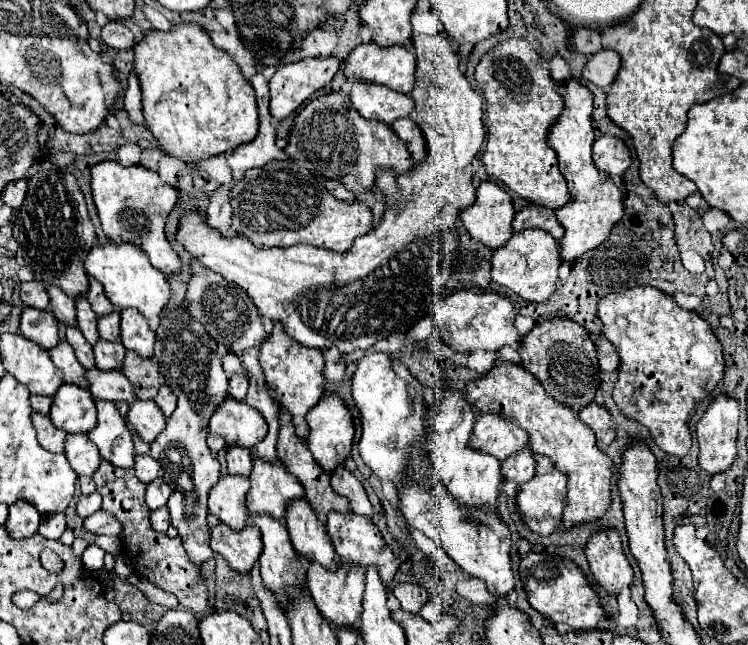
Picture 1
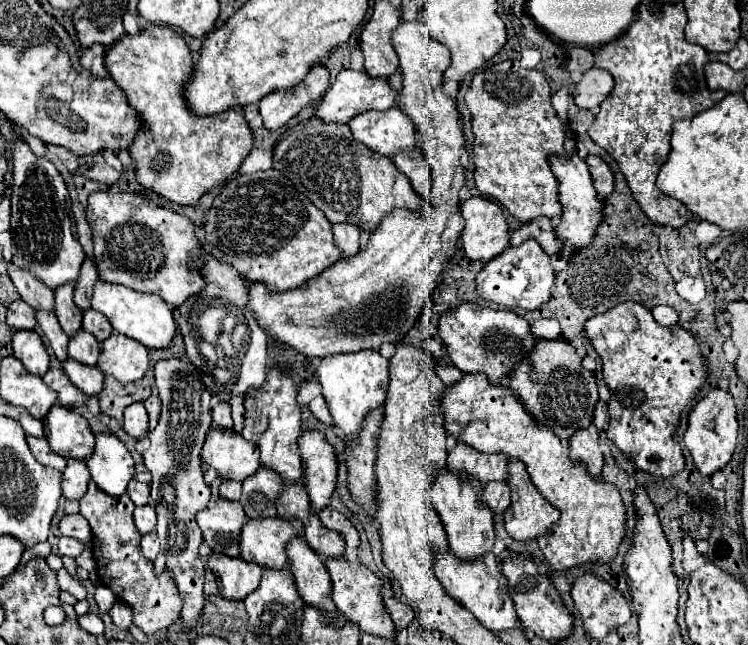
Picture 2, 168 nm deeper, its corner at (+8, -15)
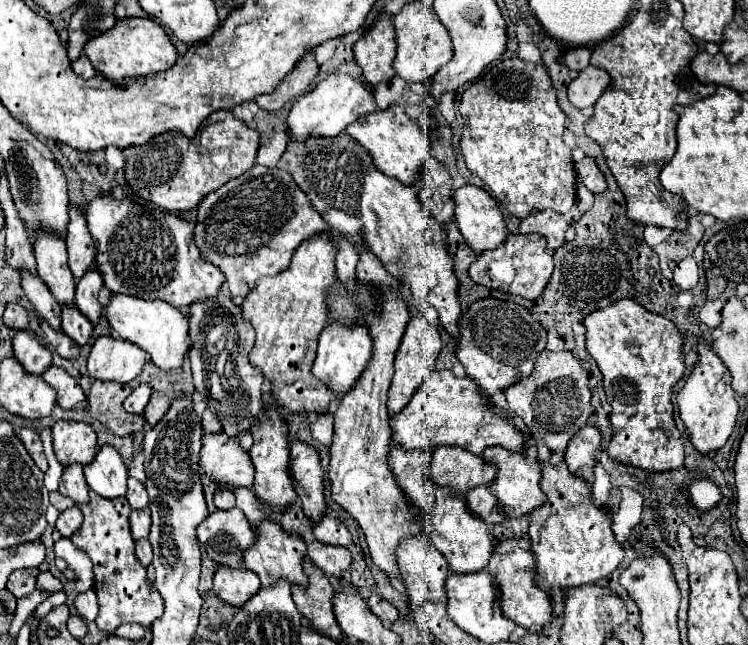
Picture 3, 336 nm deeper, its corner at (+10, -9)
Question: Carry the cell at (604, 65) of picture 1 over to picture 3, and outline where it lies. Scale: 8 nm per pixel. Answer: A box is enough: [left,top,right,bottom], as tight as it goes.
[567,67,609,109]

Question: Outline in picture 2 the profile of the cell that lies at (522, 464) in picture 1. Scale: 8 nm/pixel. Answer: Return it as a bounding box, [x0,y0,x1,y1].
[483,483,509,513]

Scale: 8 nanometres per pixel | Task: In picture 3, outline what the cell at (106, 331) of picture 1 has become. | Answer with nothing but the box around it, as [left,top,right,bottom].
[75,269,103,325]

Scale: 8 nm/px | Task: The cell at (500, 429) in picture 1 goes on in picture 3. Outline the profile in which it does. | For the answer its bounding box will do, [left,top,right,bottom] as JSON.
[431,445,497,495]

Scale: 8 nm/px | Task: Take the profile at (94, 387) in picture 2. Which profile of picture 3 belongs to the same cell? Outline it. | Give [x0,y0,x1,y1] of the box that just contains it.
[41,321,79,361]

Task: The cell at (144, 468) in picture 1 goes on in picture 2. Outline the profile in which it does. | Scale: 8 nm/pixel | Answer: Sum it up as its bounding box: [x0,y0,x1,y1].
[127,479,149,507]

